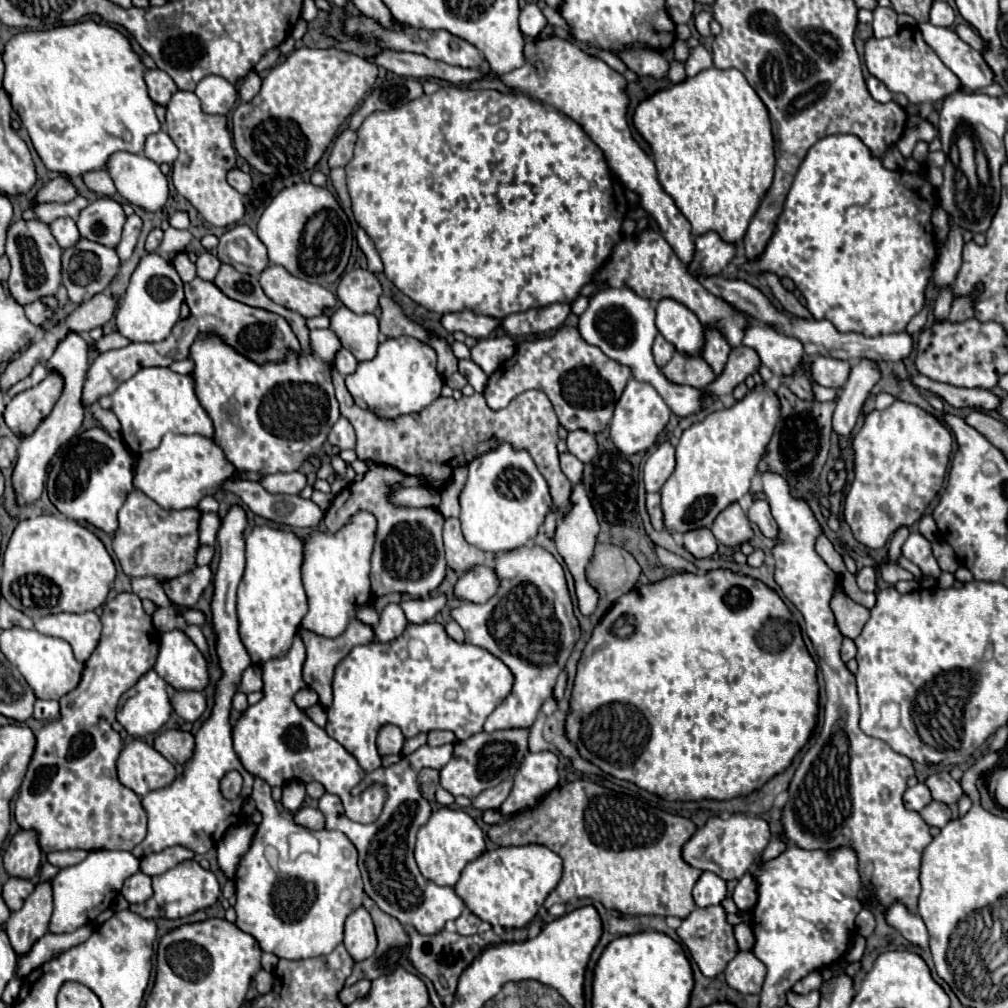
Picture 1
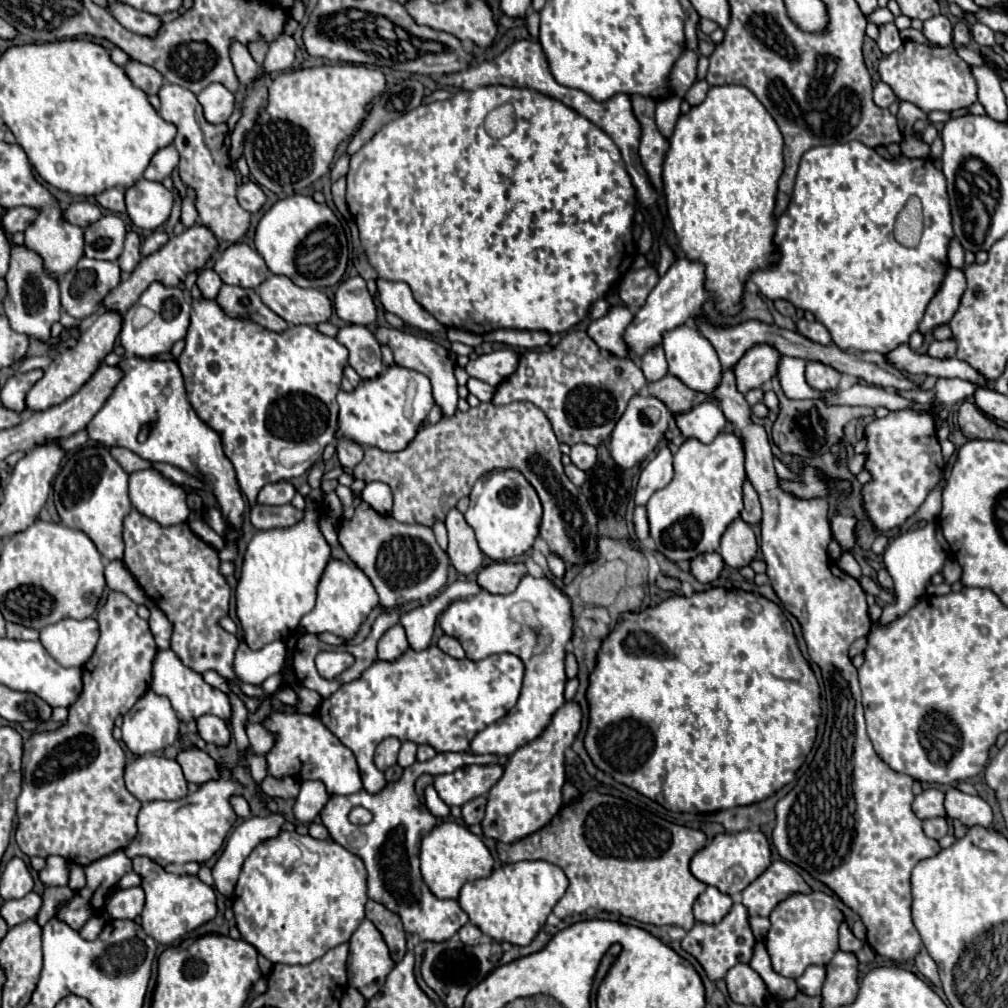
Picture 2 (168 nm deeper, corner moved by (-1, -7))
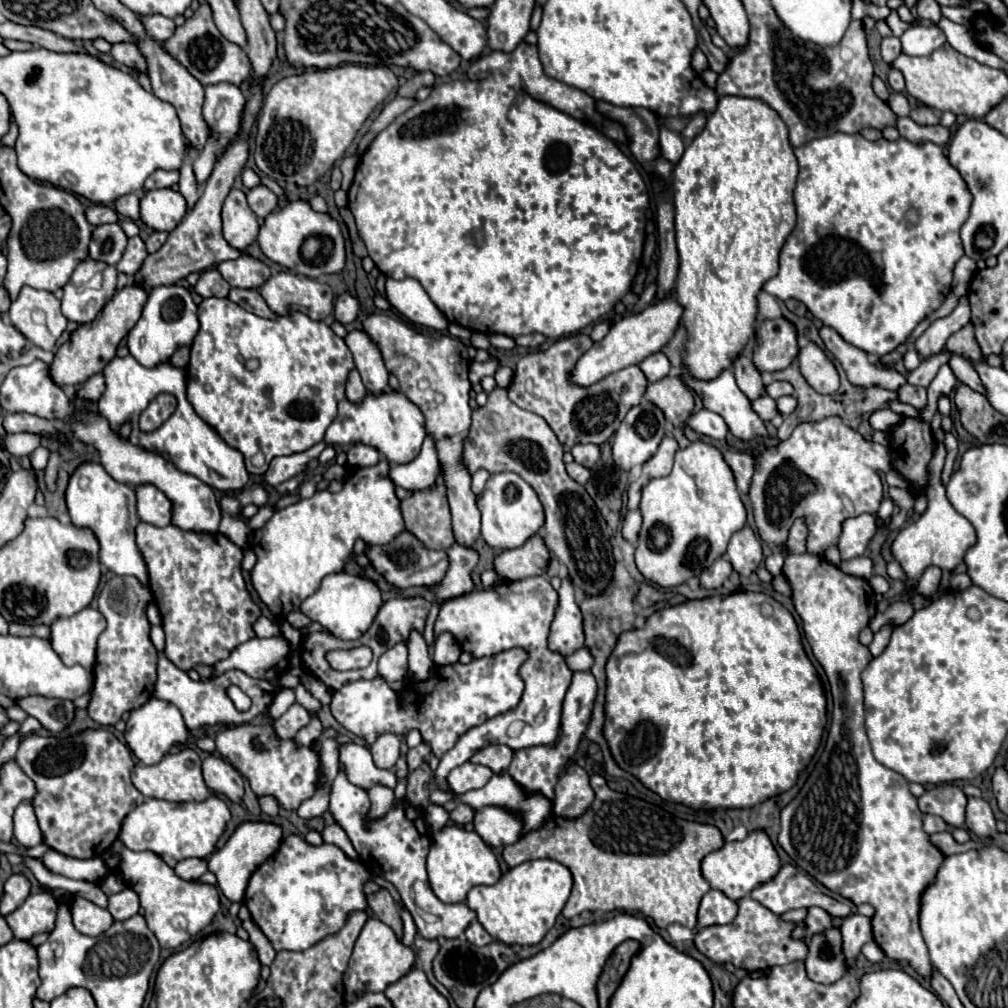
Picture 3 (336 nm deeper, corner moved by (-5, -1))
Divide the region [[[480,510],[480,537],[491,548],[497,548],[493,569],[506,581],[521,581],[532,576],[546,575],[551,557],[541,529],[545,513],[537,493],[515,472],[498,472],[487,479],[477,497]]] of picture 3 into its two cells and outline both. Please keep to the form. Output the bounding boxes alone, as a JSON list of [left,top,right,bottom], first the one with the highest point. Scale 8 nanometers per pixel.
[[477,472,545,552],[493,534,551,581]]

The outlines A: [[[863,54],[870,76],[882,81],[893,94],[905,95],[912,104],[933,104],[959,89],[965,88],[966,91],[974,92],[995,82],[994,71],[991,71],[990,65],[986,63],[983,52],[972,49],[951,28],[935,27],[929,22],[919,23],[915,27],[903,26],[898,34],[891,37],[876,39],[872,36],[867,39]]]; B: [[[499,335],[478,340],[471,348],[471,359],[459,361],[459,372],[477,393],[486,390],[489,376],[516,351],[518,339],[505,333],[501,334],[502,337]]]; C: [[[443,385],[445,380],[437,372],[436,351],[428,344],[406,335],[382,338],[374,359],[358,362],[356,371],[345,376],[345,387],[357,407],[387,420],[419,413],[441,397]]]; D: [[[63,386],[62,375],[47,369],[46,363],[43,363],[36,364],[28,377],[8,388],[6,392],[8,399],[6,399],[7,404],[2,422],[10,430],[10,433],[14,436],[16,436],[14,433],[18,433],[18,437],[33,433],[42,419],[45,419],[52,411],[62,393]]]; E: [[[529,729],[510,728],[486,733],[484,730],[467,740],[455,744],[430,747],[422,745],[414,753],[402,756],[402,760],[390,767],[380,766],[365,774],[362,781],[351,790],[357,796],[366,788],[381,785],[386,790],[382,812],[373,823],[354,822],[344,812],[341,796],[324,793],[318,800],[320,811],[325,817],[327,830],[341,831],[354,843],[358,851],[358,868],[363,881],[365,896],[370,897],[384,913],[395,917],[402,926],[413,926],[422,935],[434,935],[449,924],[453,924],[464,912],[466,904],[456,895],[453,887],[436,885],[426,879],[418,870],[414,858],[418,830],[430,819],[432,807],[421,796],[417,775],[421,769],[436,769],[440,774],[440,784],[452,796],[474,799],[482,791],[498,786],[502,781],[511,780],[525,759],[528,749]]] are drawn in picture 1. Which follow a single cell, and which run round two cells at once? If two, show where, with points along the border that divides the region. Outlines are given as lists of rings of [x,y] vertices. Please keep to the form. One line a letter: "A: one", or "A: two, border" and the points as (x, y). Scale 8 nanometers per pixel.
A: two, border (917, 25), (923, 40), (957, 77), (963, 87)
B: two, border (470, 359), (479, 367), (488, 376)
C: one
D: two, border (48, 369), (40, 382), (8, 398)
E: two, border (455, 744), (451, 757), (438, 771)

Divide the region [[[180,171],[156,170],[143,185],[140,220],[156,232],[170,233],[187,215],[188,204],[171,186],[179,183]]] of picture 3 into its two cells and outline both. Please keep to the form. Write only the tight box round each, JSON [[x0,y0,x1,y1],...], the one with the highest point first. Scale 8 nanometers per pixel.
[[141,170,180,194],[140,188,187,233]]

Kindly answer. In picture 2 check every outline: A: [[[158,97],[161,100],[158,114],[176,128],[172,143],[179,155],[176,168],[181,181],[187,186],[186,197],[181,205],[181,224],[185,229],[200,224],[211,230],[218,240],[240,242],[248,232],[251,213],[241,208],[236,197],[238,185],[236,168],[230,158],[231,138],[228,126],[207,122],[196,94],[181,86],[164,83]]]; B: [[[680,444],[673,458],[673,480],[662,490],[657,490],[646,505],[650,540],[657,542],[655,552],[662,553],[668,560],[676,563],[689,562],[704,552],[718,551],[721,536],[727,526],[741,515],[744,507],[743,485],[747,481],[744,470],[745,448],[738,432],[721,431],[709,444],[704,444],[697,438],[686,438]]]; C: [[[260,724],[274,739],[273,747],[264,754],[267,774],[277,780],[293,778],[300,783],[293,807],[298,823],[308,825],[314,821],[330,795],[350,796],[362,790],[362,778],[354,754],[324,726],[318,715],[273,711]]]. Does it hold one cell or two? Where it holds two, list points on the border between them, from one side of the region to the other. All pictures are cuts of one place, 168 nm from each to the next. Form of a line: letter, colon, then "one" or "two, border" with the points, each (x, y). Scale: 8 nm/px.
A: two, border (187, 191), (189, 190), (192, 193), (194, 208), (197, 212), (197, 223)
B: one
C: two, border (300, 783), (305, 780), (319, 780), (330, 794)

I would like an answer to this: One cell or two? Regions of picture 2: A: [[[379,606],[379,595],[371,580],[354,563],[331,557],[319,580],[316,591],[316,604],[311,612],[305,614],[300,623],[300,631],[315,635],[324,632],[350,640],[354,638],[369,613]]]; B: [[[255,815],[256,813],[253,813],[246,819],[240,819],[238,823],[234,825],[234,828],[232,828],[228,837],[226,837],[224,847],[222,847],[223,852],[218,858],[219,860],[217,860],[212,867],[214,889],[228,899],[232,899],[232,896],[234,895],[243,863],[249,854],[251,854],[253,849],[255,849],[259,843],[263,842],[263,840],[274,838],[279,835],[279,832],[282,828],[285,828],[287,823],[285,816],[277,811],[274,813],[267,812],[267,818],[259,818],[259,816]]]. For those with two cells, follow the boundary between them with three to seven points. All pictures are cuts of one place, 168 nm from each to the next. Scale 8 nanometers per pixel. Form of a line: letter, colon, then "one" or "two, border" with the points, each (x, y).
A: one
B: one

